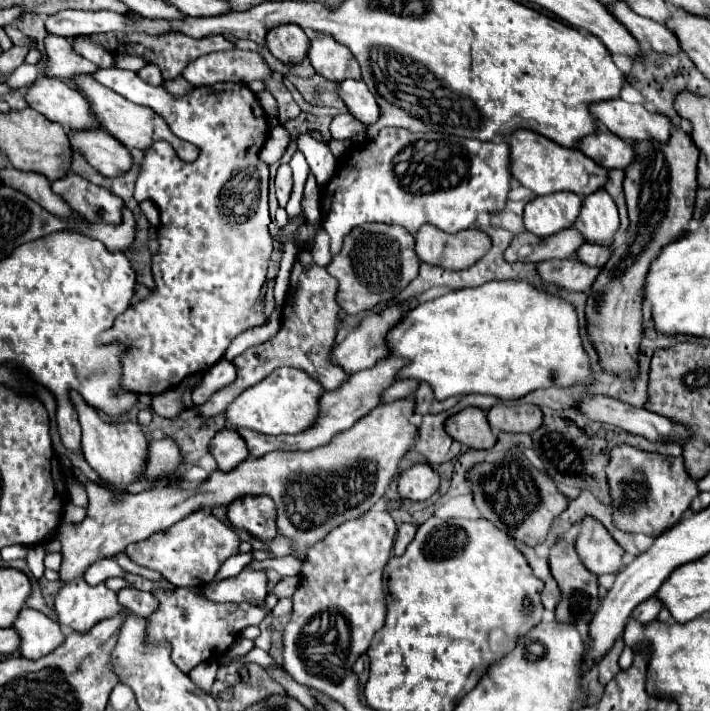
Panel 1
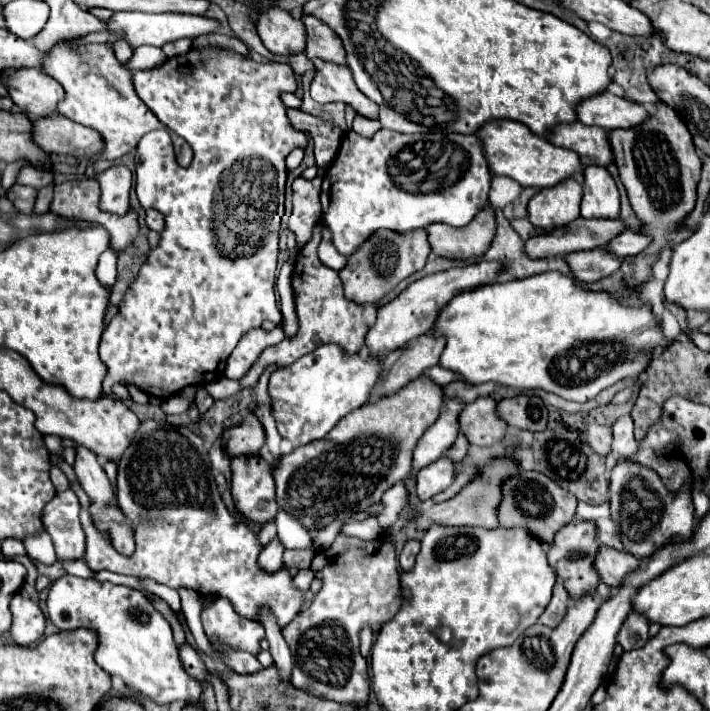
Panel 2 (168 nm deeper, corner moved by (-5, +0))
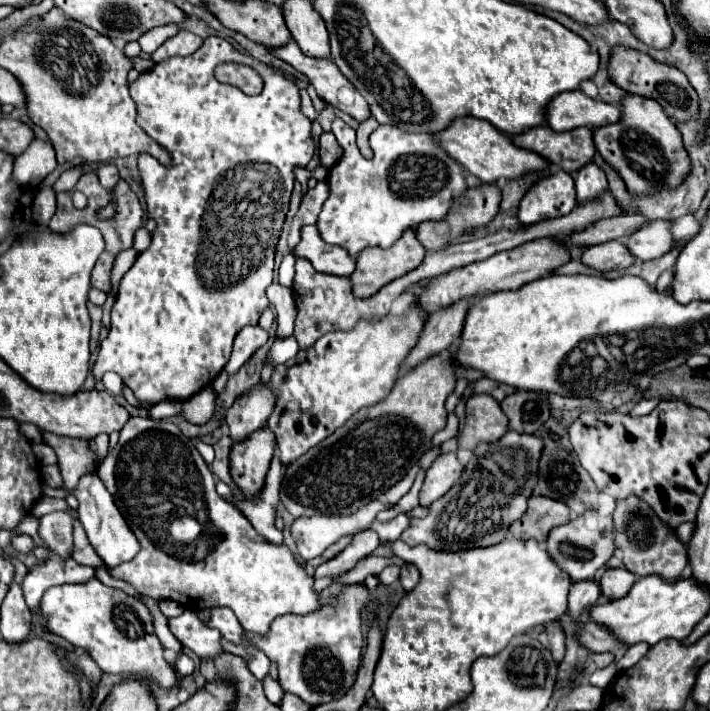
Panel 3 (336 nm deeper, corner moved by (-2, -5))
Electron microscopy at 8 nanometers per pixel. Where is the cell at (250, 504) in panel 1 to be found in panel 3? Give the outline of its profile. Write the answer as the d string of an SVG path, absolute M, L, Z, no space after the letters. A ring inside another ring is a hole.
M267 426L233 444L231 478L245 496L255 496L263 488L275 446L275 434Z

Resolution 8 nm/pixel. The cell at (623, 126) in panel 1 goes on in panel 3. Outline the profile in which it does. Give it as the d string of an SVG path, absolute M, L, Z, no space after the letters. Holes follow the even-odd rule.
M579 90L557 94L547 110L547 126L555 132L565 132L579 126L607 126L621 118L621 110L615 104L597 102Z

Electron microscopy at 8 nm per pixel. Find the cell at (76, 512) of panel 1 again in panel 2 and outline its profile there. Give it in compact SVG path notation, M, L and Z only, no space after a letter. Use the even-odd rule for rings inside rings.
M72 489L58 493L44 509L42 521L54 541L58 561L84 559L86 537L80 525L80 503Z

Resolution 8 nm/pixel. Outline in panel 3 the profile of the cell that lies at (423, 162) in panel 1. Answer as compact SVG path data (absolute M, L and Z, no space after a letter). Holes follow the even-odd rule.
M335 118L331 124L331 132L343 146L343 156L329 172L327 181L330 194L319 214L317 230L327 244L343 246L351 256L357 256L363 248L369 246L389 248L407 228L415 228L425 220L443 220L453 200L459 198L467 188L465 178L461 176L463 166L447 156L433 142L431 134L407 134L397 126L379 126L369 138L369 146L373 148L375 156L373 160L365 160L355 144L355 130L351 126L347 126L341 118Z

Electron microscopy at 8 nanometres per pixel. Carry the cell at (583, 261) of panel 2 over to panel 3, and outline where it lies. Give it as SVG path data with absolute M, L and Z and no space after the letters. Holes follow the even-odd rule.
M619 240L587 246L581 254L581 262L595 268L595 270L599 270L599 272L621 270L621 268L627 268L627 266L635 264L635 260L637 258Z

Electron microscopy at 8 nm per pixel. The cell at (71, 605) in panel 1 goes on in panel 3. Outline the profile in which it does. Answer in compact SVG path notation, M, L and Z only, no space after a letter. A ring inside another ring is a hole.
M91 578L83 584L51 586L51 590L43 594L41 608L49 622L49 630L73 646L83 648L103 672L141 674L161 688L173 688L177 684L179 676L163 658L163 646L153 630L149 610L125 592Z

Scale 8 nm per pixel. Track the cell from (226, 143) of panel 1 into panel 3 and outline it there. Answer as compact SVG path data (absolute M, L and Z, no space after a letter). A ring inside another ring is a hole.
M209 36L203 42L203 46L191 56L167 58L167 60L155 64L151 70L143 72L131 84L129 92L131 92L131 98L137 104L137 124L159 146L163 146L167 152L171 152L171 166L159 164L159 160L155 160L149 154L139 156L139 172L141 172L141 178L143 178L147 212L149 212L149 218L153 218L157 222L157 228L153 232L149 248L139 252L135 264L121 278L117 300L115 300L111 311L111 328L109 328L107 338L99 346L99 356L97 356L97 362L93 366L93 374L95 374L95 380L101 380L105 372L109 372L109 370L117 372L123 378L123 382L133 390L139 404L143 404L143 406L151 404L153 406L153 404L159 404L159 386L191 386L191 380L213 380L229 360L235 334L247 324L257 324L261 312L269 306L269 300L265 296L265 288L273 282L273 256L275 256L275 246L277 246L277 240L279 240L279 234L281 234L281 226L285 222L285 214L289 210L289 198L291 198L291 190L293 190L293 184L295 184L293 170L297 166L305 168L309 164L309 160L315 154L315 142L311 138L311 122L301 112L301 96L299 96L297 84L291 82L289 78L285 78L275 68L259 62L257 58L253 58L249 54L241 54L227 40L223 40L219 36ZM221 62L237 62L237 64L245 64L245 66L255 68L261 74L261 78L265 80L263 92L259 96L247 96L231 84L217 82L215 76L213 76L213 68Z

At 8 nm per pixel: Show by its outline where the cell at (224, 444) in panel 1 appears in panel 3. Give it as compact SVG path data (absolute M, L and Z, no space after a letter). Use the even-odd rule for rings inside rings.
M259 382L255 390L243 394L243 398L237 398L235 406L231 406L231 410L227 410L225 416L231 438L235 442L241 442L241 438L247 438L251 432L265 426L273 406L275 394L271 394L271 386L263 382Z

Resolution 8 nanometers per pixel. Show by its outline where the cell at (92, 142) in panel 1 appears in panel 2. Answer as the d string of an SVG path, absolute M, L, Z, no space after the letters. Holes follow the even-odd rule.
M60 113L34 119L34 141L50 155L70 155L74 159L94 161L102 151L102 135L78 125Z

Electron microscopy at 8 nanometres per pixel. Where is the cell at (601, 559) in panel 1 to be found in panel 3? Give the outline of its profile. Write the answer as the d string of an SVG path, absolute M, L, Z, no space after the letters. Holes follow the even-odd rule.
M611 568L605 570L601 576L601 592L609 600L623 598L631 586L637 582L637 576L625 568Z

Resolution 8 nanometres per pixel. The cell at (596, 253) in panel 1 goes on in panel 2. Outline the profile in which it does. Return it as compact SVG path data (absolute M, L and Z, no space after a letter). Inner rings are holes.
M624 229L618 237L614 237L604 249L608 253L612 253L618 259L626 259L632 255L638 255L640 251L644 251L650 245L650 237L636 233L632 229Z

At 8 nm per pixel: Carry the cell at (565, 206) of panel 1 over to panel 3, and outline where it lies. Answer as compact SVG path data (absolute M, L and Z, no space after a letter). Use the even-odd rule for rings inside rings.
M557 170L537 180L521 198L519 222L523 226L569 214L577 206L573 178L565 170Z

